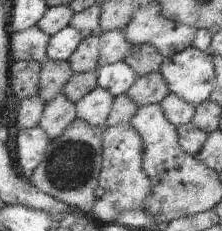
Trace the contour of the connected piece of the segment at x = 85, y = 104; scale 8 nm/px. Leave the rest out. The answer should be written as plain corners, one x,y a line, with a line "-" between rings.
98,86
75,103
77,118
91,126
105,125
112,111
114,97
107,89

